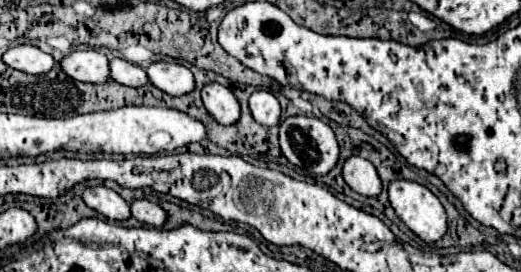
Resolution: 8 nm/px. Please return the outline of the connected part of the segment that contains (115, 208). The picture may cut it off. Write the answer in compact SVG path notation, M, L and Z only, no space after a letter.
M106 185L88 187L84 191L84 201L88 207L102 213L110 221L126 221L130 217L130 205Z

